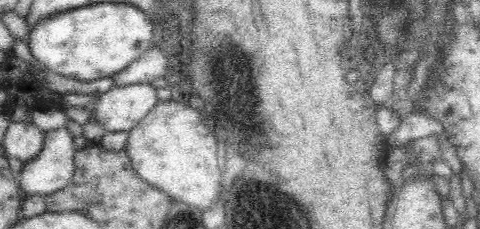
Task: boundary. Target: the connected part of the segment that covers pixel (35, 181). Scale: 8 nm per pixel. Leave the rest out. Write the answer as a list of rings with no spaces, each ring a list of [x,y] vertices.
[[[62,127],[46,131],[44,136],[44,144],[42,144],[40,155],[36,156],[35,160],[24,163],[24,167],[17,174],[17,181],[23,190],[24,196],[38,195],[45,197],[64,188],[74,177],[74,152],[76,152],[76,148],[74,148],[72,133],[68,128]]]

